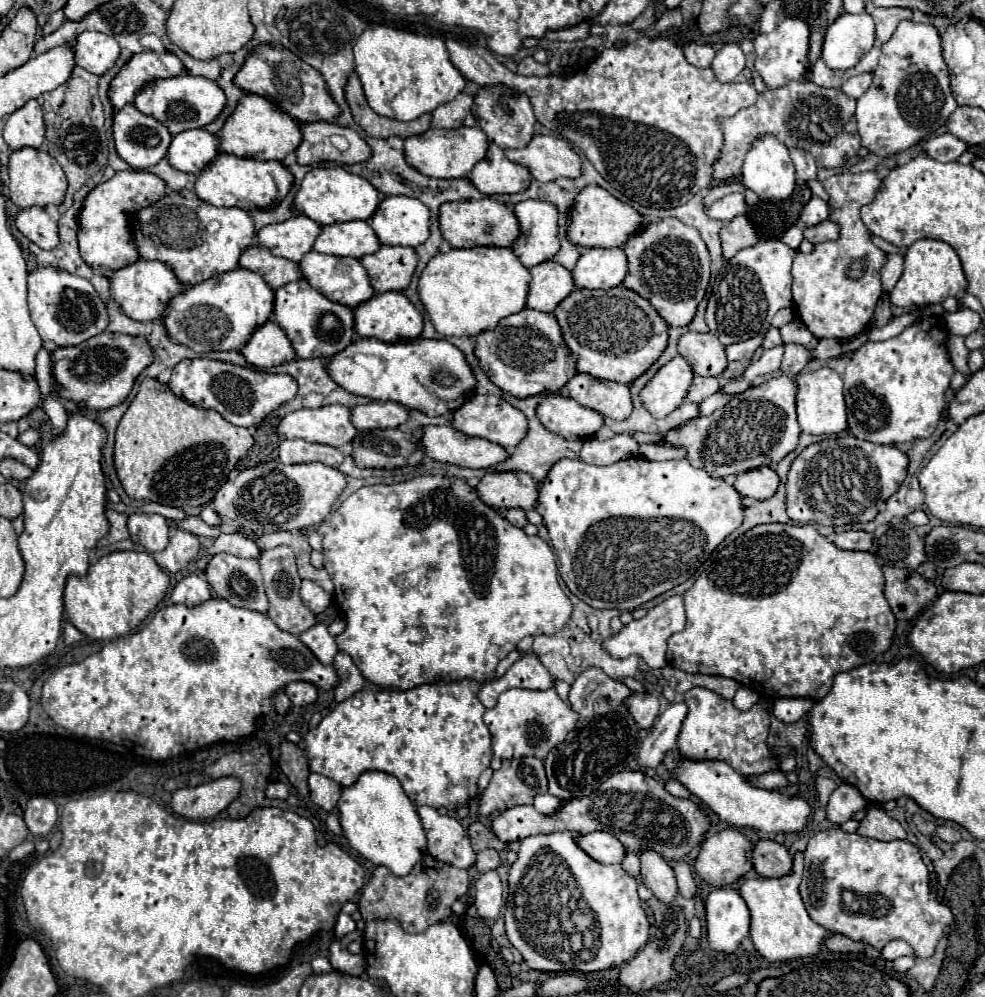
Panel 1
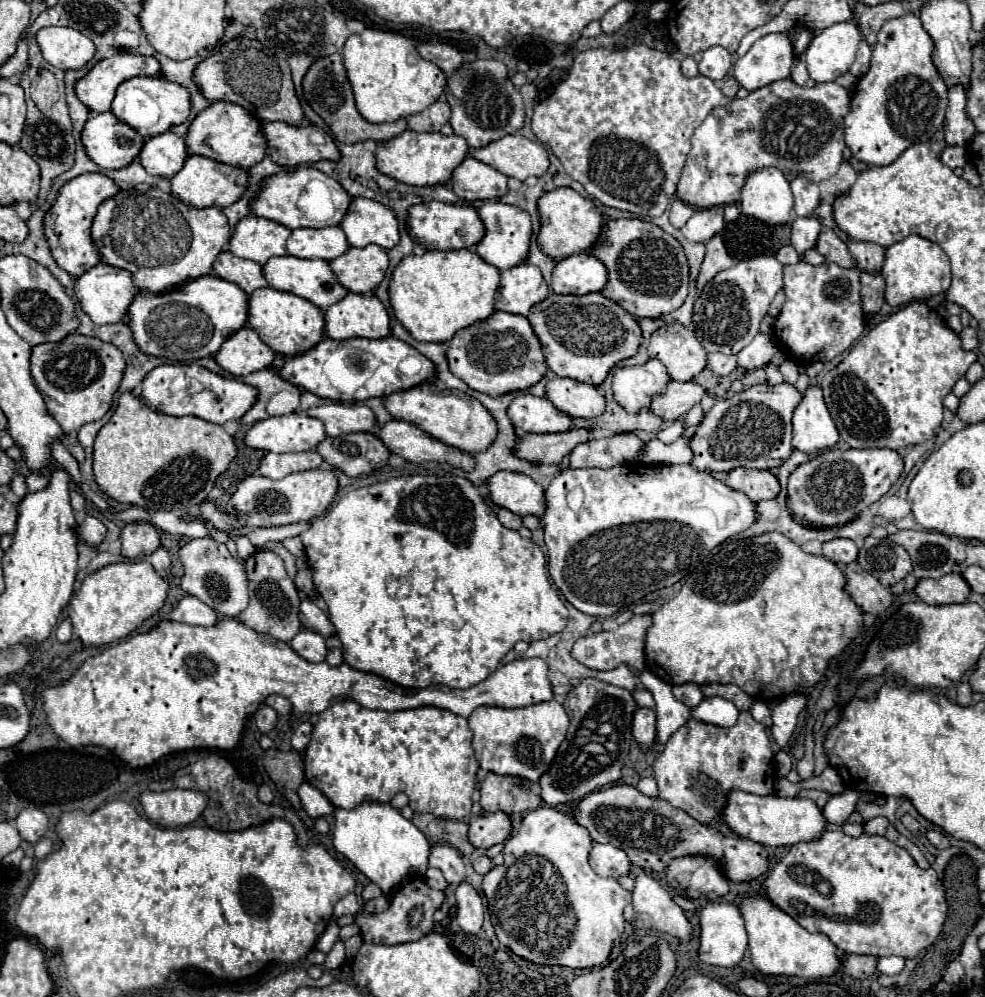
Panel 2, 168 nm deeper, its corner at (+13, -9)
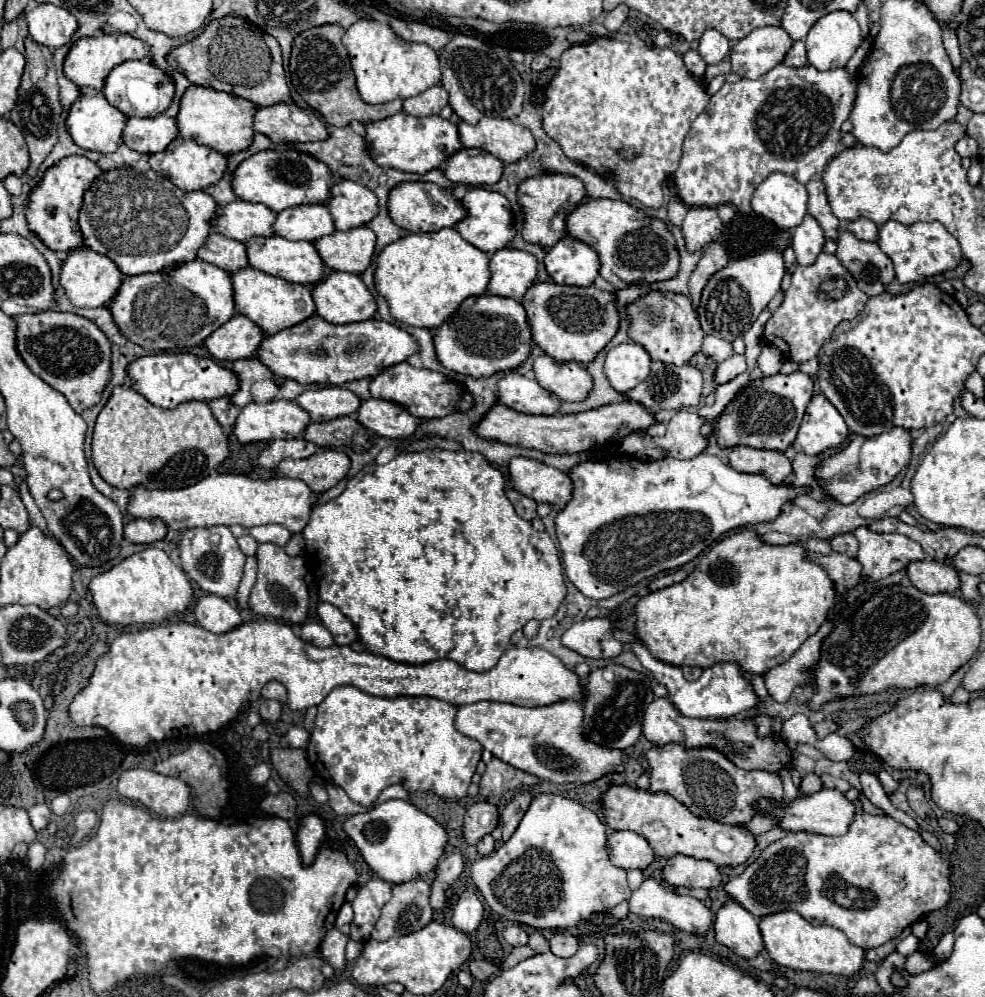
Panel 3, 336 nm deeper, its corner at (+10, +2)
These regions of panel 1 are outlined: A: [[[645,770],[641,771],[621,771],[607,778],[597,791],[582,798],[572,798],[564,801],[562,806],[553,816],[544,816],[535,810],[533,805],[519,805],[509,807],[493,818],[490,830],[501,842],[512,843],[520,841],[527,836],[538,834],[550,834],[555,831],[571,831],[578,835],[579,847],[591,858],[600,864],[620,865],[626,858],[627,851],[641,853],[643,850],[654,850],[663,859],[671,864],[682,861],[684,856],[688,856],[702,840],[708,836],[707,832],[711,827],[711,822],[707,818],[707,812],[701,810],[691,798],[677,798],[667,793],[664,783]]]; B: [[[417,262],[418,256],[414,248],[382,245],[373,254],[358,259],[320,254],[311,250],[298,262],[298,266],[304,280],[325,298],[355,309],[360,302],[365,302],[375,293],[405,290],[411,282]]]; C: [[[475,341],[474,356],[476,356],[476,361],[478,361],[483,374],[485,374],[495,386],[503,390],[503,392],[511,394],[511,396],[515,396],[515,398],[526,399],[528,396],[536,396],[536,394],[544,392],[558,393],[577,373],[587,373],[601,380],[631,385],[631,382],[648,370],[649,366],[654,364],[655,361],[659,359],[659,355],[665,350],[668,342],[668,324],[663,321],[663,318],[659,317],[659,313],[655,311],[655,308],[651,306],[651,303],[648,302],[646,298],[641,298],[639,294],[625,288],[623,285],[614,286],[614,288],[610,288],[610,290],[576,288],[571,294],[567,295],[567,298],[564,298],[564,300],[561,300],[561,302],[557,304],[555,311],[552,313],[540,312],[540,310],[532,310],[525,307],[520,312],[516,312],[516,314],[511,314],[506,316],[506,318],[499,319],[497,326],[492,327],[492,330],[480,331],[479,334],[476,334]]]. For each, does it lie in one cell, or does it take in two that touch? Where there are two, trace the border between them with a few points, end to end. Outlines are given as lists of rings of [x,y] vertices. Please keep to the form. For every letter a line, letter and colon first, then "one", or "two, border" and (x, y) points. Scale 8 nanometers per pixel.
A: two, border (578, 835), (597, 830), (610, 831), (628, 850)
B: two, border (358, 258), (367, 275), (375, 292)
C: two, border (552, 312), (562, 335), (563, 343), (574, 359), (575, 369), (578, 372)

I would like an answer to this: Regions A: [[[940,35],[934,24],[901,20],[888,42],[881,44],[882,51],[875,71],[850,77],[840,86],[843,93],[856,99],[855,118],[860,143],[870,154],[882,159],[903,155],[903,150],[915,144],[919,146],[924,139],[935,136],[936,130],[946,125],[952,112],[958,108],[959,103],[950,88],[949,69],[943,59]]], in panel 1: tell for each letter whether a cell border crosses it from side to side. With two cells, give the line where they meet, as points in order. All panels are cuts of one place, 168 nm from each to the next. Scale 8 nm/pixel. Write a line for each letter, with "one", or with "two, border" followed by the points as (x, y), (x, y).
A: two, border (872, 73), (870, 84), (856, 99)

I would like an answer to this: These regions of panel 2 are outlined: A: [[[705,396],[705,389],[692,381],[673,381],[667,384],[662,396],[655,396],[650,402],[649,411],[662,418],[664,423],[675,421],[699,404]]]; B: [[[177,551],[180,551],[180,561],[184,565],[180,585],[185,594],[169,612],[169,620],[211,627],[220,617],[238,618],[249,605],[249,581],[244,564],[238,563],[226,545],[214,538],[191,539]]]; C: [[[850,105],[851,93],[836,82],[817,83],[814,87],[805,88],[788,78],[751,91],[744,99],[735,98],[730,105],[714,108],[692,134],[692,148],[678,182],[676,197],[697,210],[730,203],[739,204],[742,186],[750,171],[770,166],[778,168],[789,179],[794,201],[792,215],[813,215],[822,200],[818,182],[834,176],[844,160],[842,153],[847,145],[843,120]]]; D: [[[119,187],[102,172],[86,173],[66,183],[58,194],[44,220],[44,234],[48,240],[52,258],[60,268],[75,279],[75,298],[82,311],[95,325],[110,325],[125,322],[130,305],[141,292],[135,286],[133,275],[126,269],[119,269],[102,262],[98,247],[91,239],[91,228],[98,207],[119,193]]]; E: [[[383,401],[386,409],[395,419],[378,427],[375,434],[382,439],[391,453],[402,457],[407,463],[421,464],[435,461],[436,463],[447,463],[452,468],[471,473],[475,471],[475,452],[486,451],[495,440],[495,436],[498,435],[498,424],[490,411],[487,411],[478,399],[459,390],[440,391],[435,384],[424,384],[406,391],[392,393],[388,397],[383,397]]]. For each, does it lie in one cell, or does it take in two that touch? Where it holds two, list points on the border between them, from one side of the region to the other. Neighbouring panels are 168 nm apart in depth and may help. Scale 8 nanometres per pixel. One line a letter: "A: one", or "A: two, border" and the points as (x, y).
A: one
B: two, border (185, 594), (192, 594), (205, 602), (219, 617)
C: two, border (789, 180), (798, 174), (803, 174), (816, 184)
D: two, border (101, 262), (98, 262), (75, 279)
E: two, border (395, 418), (412, 422), (431, 436), (459, 450), (468, 452), (473, 457)

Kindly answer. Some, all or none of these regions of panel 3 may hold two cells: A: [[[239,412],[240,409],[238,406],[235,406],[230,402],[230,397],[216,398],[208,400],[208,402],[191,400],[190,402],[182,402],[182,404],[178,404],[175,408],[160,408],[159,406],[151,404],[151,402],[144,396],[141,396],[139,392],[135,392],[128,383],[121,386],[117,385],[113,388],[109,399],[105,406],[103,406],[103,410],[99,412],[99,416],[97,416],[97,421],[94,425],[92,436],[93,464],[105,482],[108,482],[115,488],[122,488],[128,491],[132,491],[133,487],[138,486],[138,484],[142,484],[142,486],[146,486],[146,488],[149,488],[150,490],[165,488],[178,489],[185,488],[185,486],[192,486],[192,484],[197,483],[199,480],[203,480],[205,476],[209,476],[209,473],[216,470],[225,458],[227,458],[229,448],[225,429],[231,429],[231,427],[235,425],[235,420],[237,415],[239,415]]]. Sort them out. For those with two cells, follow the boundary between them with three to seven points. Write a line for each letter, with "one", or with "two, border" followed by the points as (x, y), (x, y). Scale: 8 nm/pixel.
A: two, border (207, 402), (206, 404), (216, 421), (225, 428)

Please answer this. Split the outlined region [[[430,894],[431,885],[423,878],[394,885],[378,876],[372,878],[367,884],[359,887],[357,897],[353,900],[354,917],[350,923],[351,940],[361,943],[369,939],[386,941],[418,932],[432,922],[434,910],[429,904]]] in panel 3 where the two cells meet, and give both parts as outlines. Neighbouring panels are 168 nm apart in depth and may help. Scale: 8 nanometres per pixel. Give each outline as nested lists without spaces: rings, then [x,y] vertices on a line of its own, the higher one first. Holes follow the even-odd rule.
[[[381,877],[369,880],[360,886],[357,897],[353,900],[353,921],[350,923],[350,938],[355,942],[365,943],[380,918],[381,908],[391,899],[392,884]]]
[[[423,878],[394,884],[391,899],[381,908],[380,918],[370,939],[386,941],[390,938],[418,932],[432,922],[434,910],[429,904],[431,885]]]

